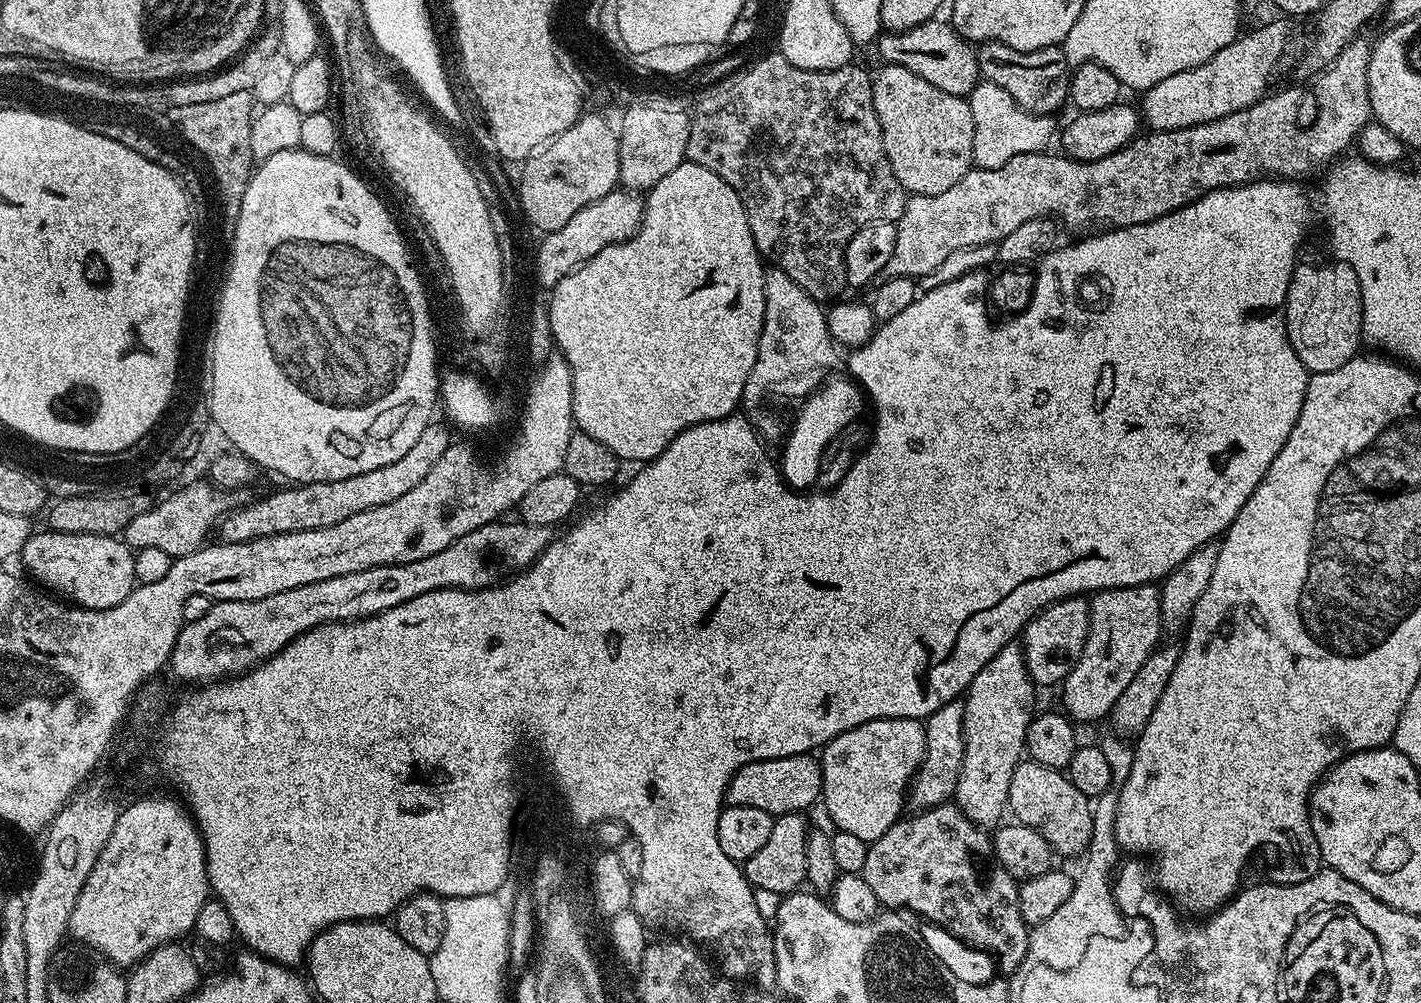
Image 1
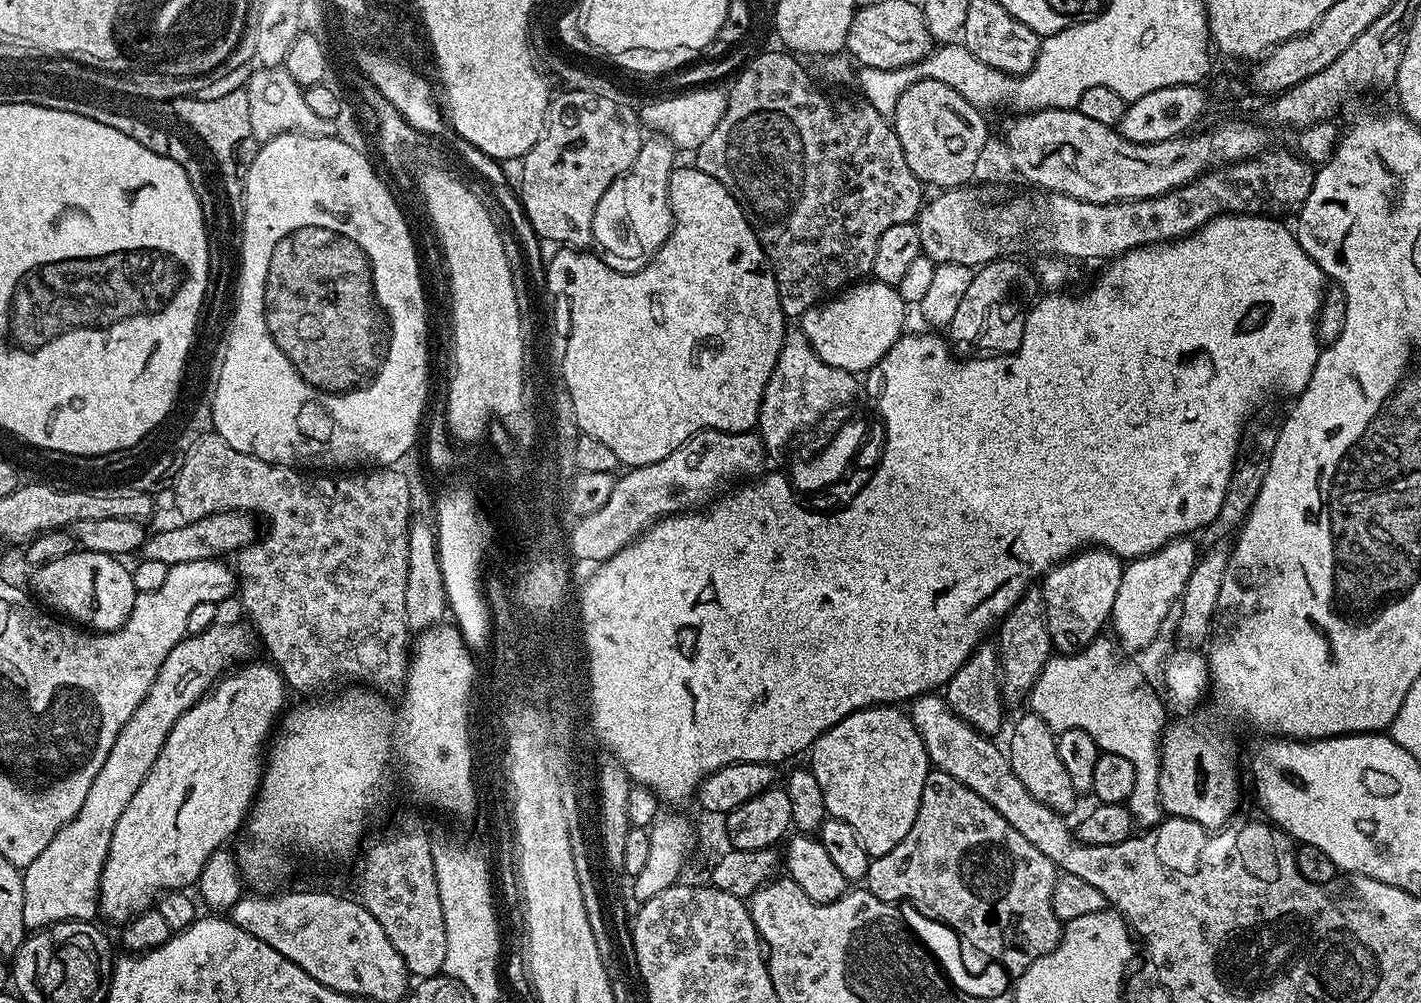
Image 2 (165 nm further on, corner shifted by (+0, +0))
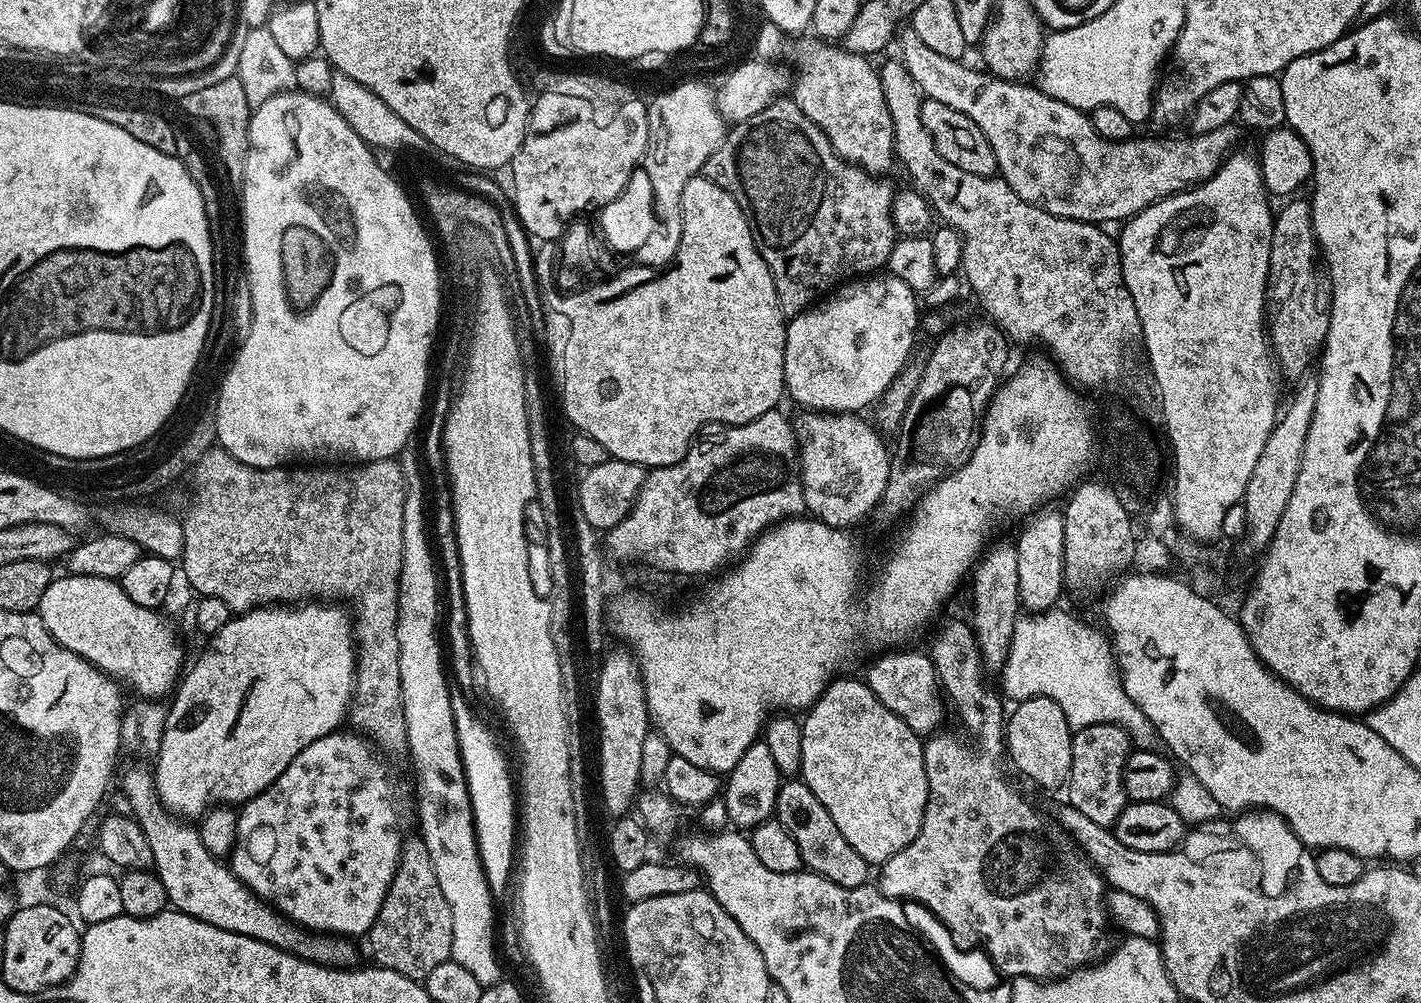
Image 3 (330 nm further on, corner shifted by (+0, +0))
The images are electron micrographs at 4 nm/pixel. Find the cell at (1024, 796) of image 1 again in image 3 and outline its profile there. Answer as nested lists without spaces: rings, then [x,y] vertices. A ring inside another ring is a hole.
[[[1045,696],[1019,701],[1006,720],[1006,756],[1028,780],[1040,788],[1063,789],[1068,783],[1072,761],[1073,728],[1062,714],[1062,706]]]

